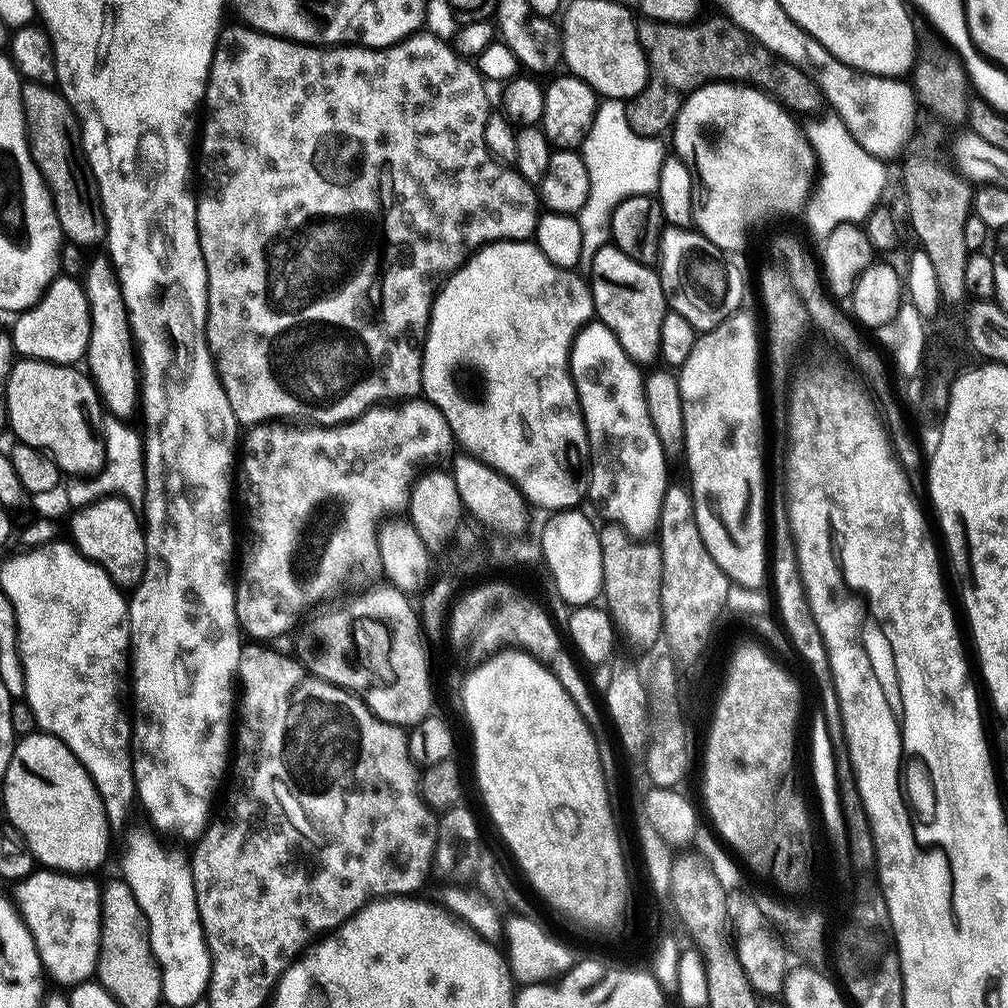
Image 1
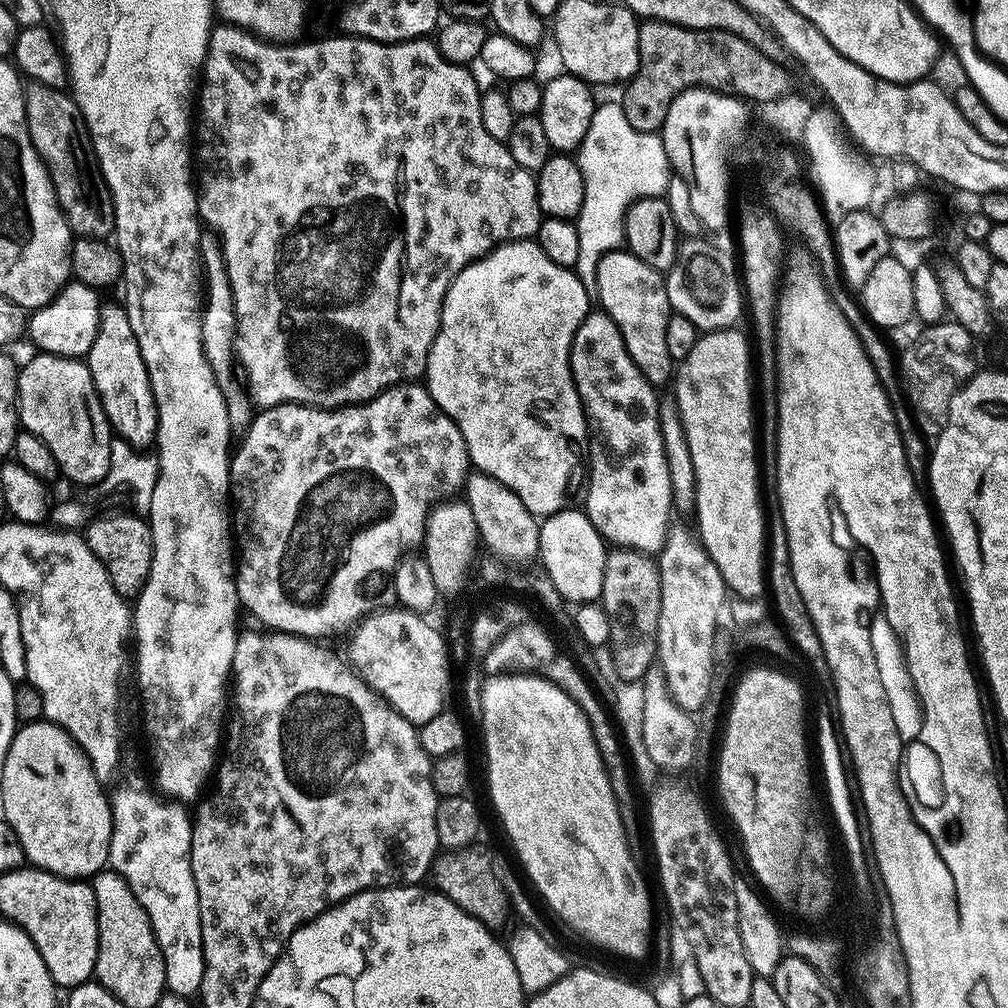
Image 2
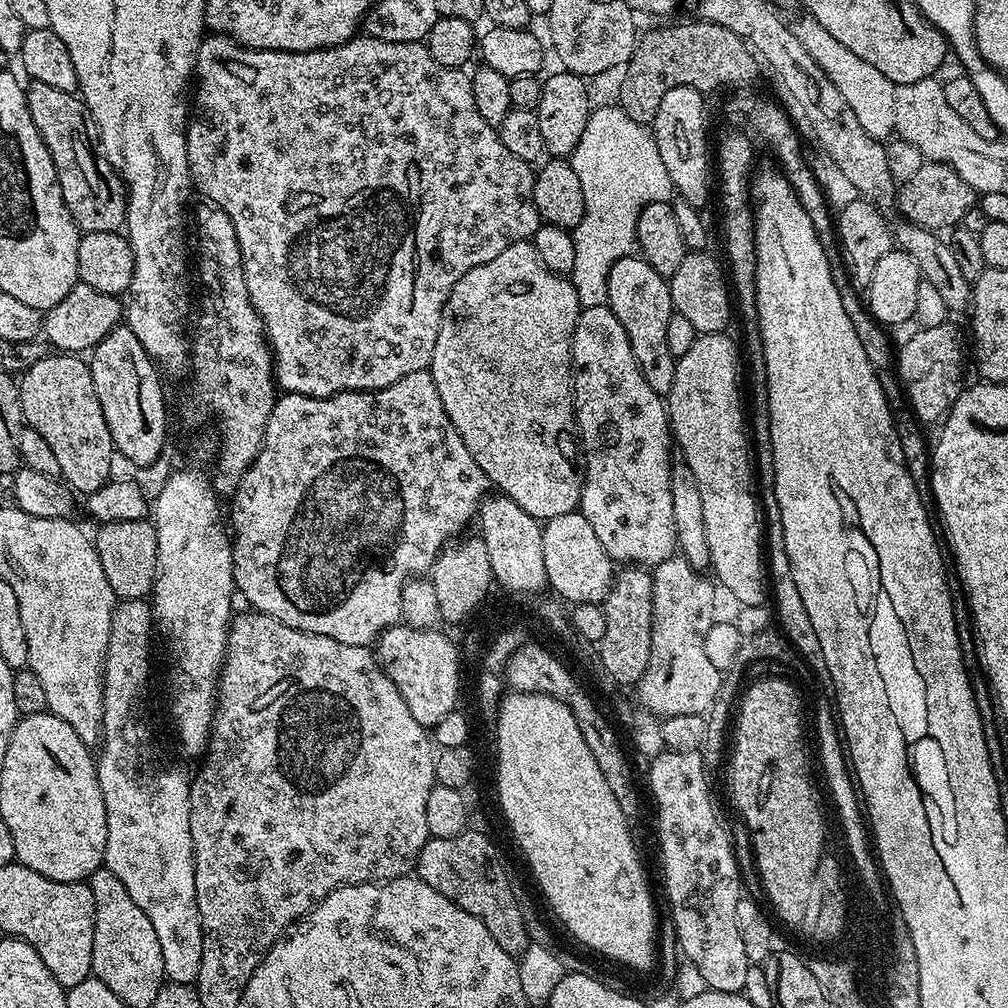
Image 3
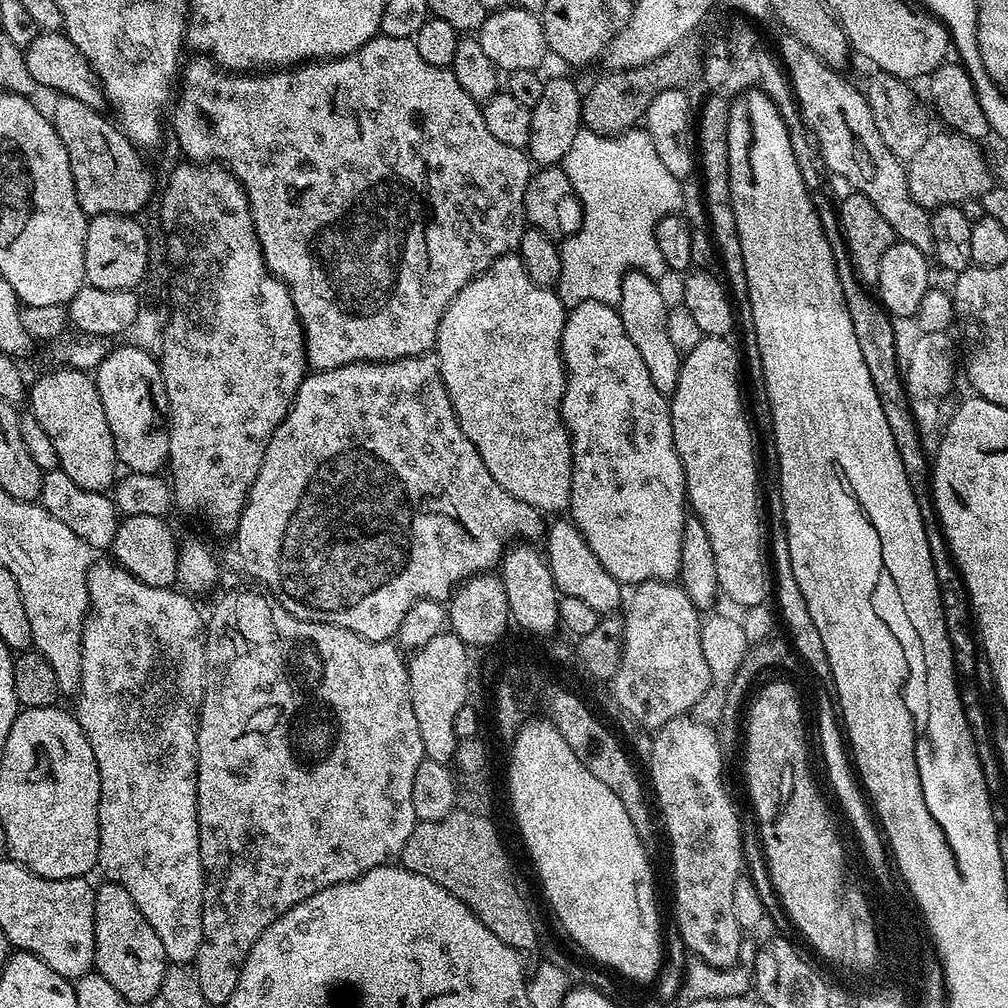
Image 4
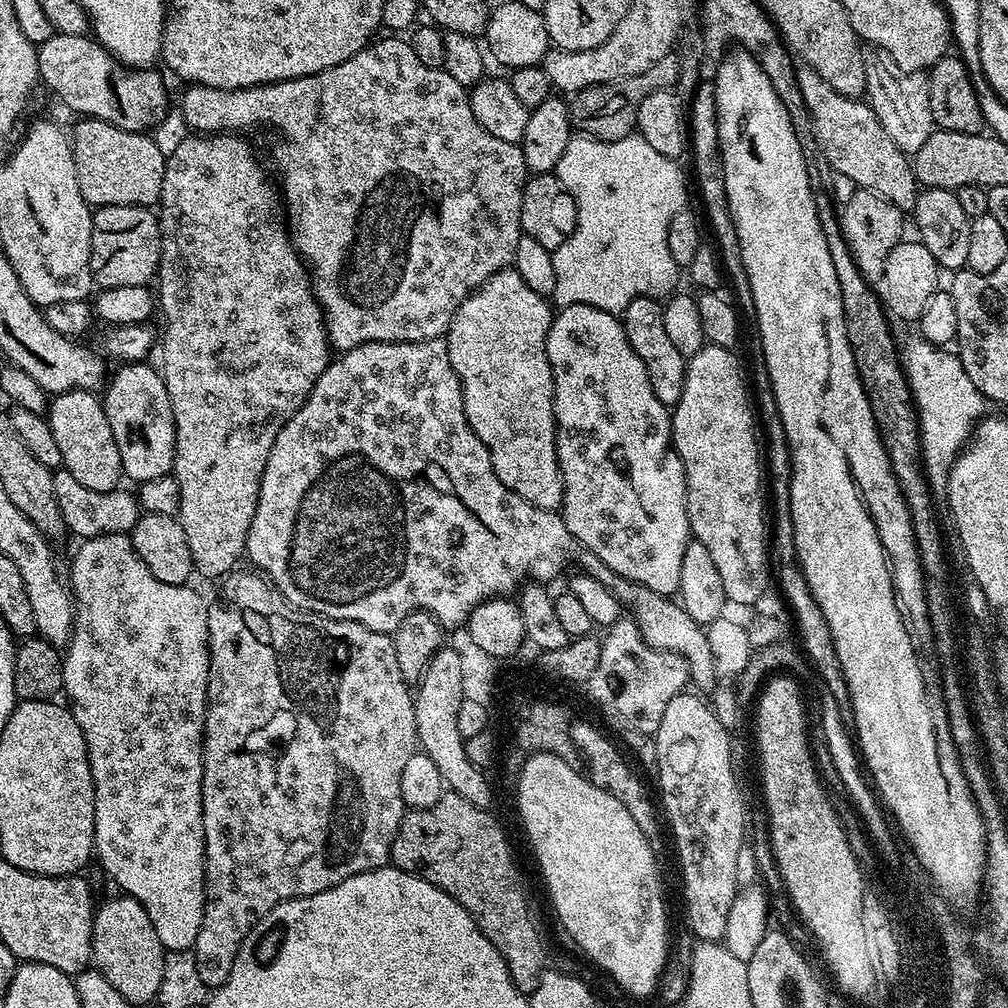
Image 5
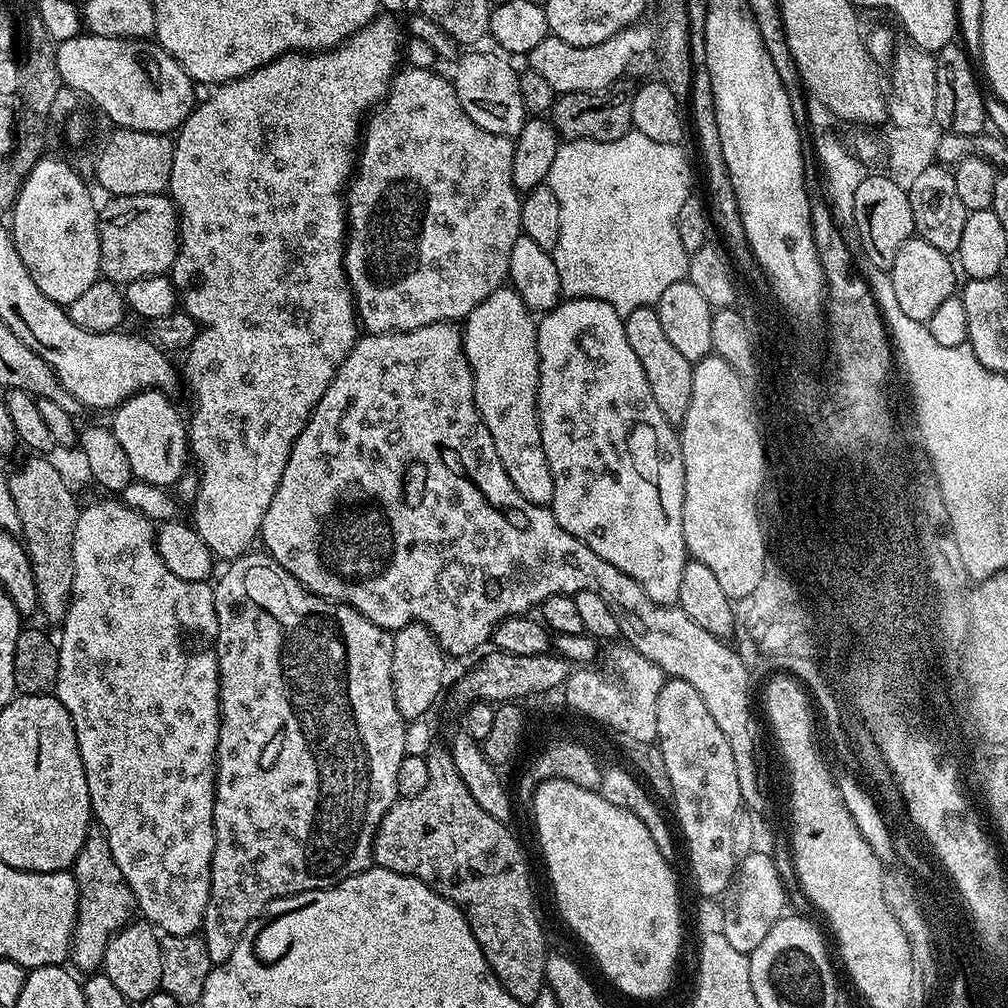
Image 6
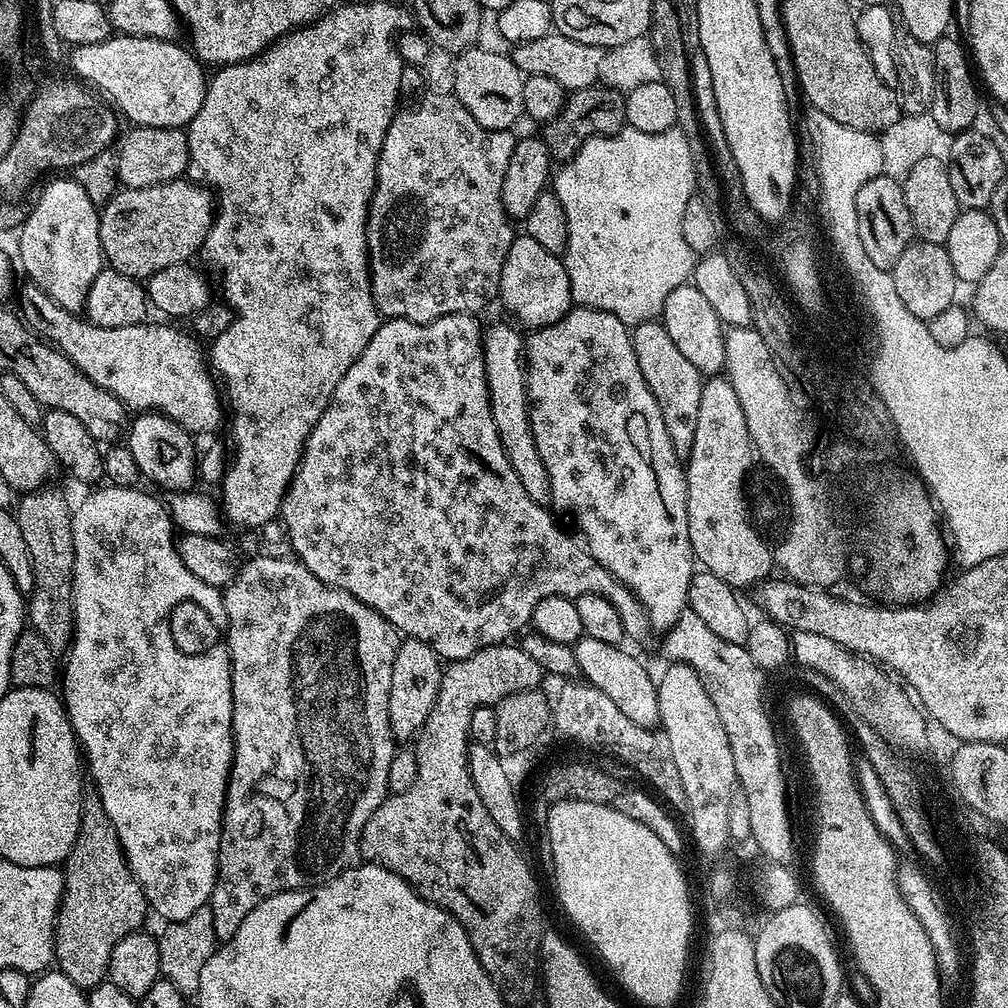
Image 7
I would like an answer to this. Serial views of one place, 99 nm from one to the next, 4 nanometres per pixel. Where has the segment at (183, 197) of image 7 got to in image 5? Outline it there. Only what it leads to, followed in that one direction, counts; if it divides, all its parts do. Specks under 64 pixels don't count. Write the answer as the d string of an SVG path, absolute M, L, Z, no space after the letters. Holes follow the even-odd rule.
M99 205L92 213L90 266L97 289L145 286L160 271L160 218L151 207Z

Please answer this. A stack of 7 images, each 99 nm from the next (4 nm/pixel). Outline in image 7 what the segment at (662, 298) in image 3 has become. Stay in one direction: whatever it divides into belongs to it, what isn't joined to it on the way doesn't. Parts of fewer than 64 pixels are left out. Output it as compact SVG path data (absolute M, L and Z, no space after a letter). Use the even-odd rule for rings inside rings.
M647 320L631 329L634 358L642 369L642 378L662 410L662 422L666 422L666 434L670 434L670 446L677 456L688 457L694 446L694 429L698 426L698 405L702 399L705 377L679 352L678 346L670 339L666 326L659 320Z

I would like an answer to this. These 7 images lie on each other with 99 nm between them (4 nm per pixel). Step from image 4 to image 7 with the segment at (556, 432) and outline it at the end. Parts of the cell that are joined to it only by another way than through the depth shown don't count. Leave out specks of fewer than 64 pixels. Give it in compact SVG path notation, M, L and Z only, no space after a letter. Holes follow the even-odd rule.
M492 324L489 328L487 325L483 329L490 414L494 418L494 426L498 426L498 438L502 438L506 458L510 458L514 474L518 474L518 482L522 482L522 490L530 494L534 503L548 506L552 502L550 478L546 474L542 458L538 458L538 446L534 446L532 423L528 417L530 401L526 375L526 340L523 335L520 337L519 327L508 324Z

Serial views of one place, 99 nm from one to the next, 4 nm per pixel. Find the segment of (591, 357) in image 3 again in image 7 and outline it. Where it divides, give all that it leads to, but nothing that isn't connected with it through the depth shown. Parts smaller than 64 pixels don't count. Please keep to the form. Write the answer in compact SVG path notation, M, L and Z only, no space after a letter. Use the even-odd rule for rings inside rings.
M573 307L572 311L567 312L558 322L545 328L535 329L527 337L526 375L530 401L528 417L532 423L534 446L538 446L538 458L542 458L546 466L546 474L550 478L551 507L561 517L564 515L576 520L577 530L575 531L582 537L589 554L602 566L606 566L606 570L610 570L614 578L618 578L639 598L644 609L648 611L649 625L655 631L657 628L657 633L667 632L688 608L688 587L694 571L694 557L688 529L688 481L681 457L677 456L674 446L670 446L670 434L666 434L666 422L662 422L662 410L658 410L658 402L654 402L654 394L650 394L650 386L646 386L646 378L642 378L638 358L634 358L629 325L623 324L613 312L603 312L597 308Z

